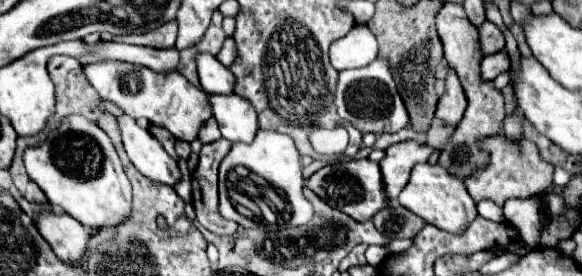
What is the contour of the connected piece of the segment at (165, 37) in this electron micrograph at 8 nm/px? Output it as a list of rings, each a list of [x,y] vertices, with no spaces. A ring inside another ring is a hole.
[[[171,20],[171,22],[167,22],[167,26],[159,26],[159,30],[149,30],[147,34],[131,34],[131,36],[109,36],[109,34],[103,34],[101,38],[103,38],[103,40],[113,40],[113,42],[139,44],[139,46],[169,48],[169,46],[175,46],[177,22]]]

